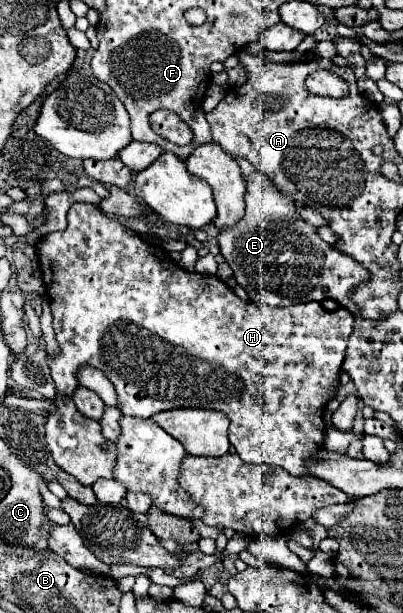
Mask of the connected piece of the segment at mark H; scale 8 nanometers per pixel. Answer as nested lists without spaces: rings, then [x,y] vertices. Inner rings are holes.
[[[74,203],[68,211],[68,227],[62,233],[46,235],[38,243],[38,261],[40,261],[42,279],[46,283],[46,291],[50,297],[50,305],[52,305],[52,315],[54,315],[52,327],[54,327],[56,341],[60,347],[60,353],[48,355],[46,361],[50,367],[52,381],[56,385],[56,393],[60,397],[70,397],[78,389],[78,369],[90,365],[90,367],[100,369],[102,373],[108,373],[108,379],[114,383],[116,393],[118,393],[118,407],[124,415],[148,419],[154,413],[168,411],[168,409],[186,409],[186,407],[214,409],[214,411],[224,413],[230,419],[228,439],[236,447],[236,453],[240,455],[242,461],[254,463],[254,465],[256,463],[278,465],[286,469],[290,475],[308,473],[308,461],[324,447],[326,405],[330,399],[336,397],[340,389],[340,369],[344,361],[346,339],[350,337],[350,331],[354,327],[354,317],[348,311],[342,311],[342,309],[326,311],[320,303],[300,303],[300,305],[290,305],[290,307],[270,307],[270,305],[252,303],[252,301],[246,303],[222,279],[182,269],[162,247],[150,241],[144,241],[132,233],[126,233],[120,221],[106,217],[96,205],[86,205],[86,203]],[[198,363],[204,365],[204,371],[202,369],[196,371]]]

